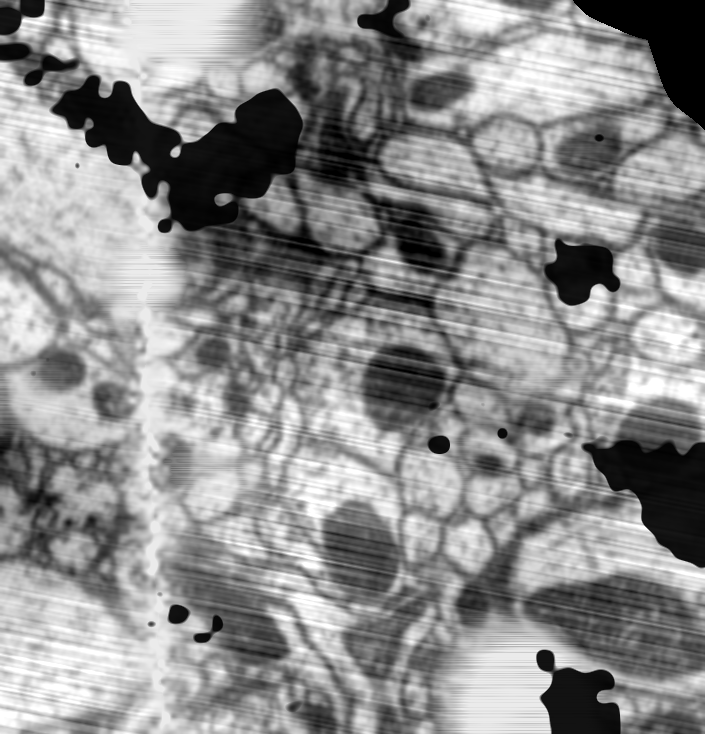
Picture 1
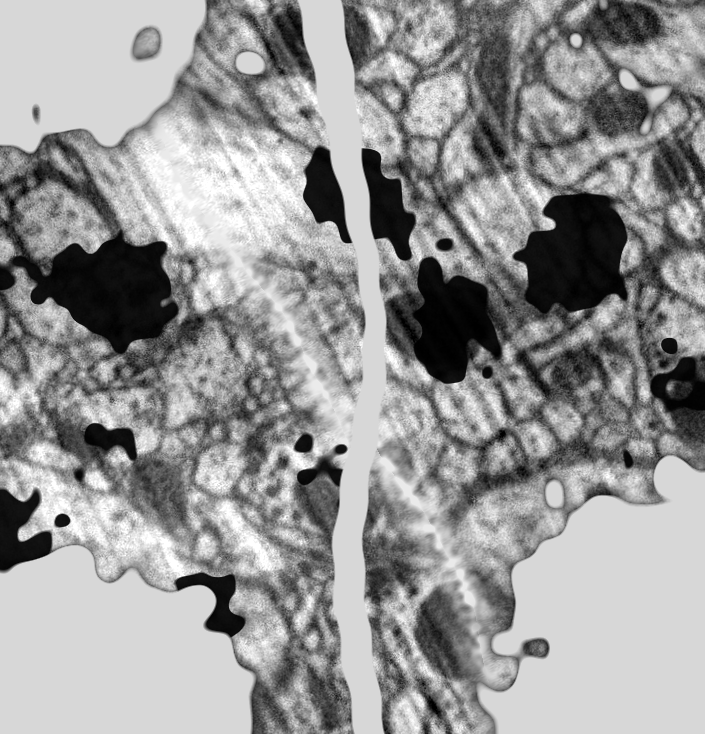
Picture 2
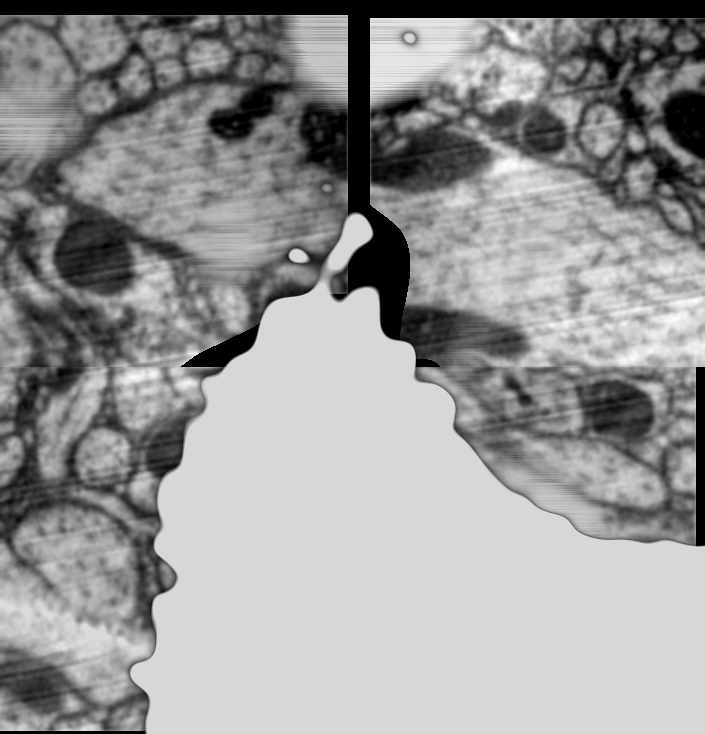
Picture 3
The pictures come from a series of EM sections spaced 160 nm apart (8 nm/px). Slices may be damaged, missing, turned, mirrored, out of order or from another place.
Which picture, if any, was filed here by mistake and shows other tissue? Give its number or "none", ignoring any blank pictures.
none

